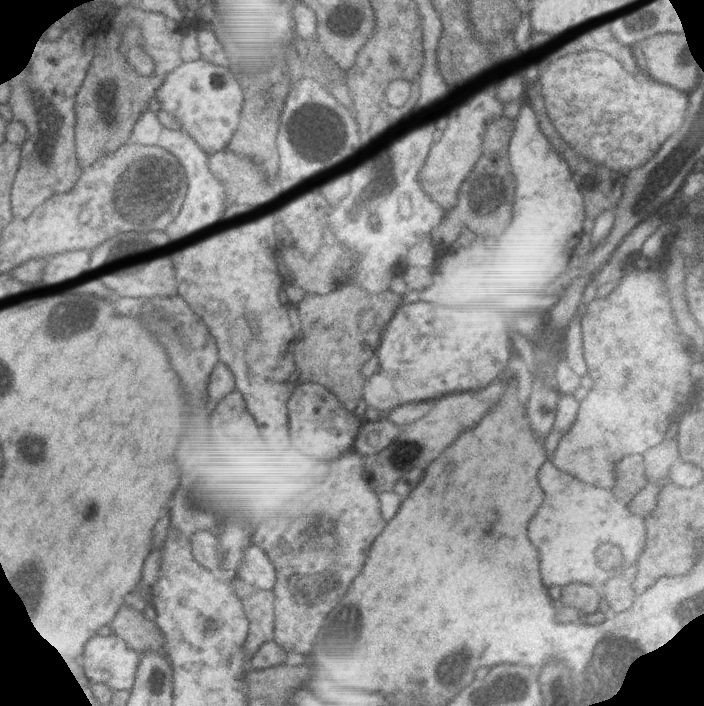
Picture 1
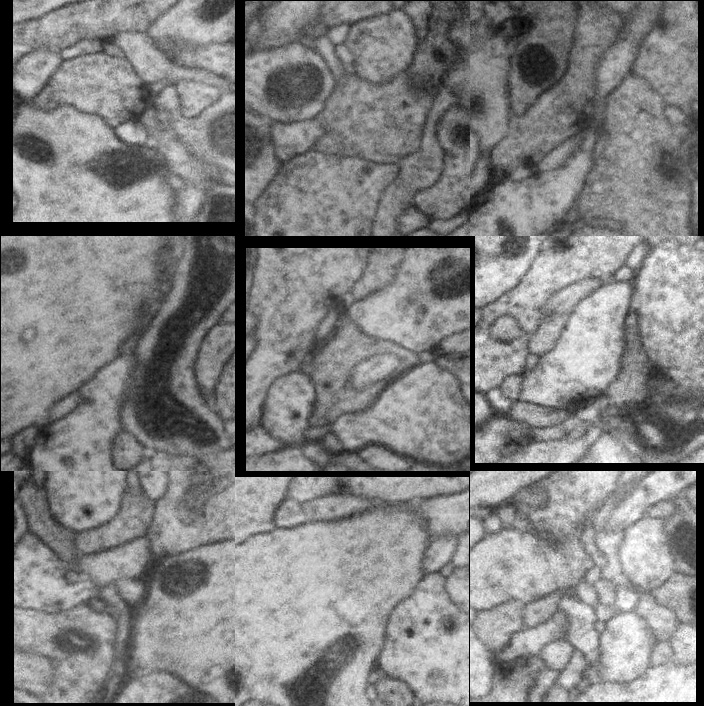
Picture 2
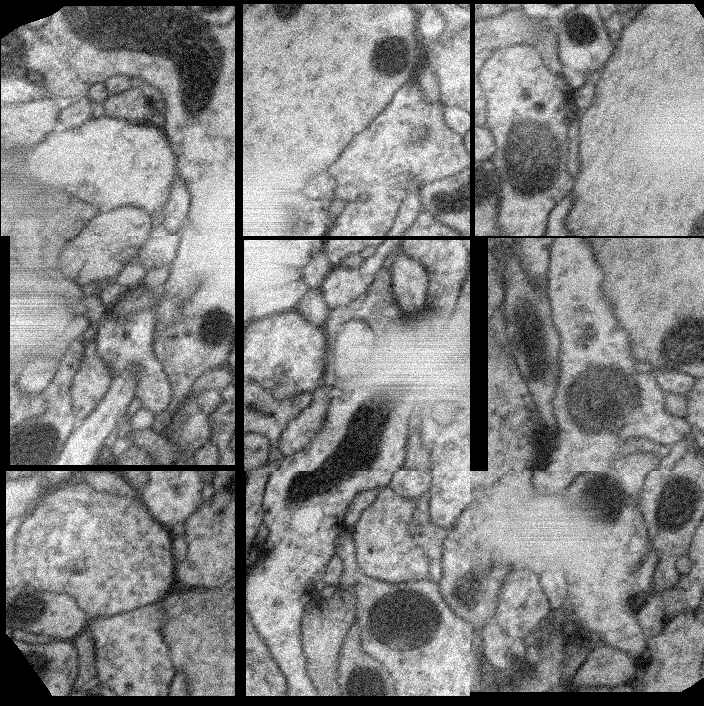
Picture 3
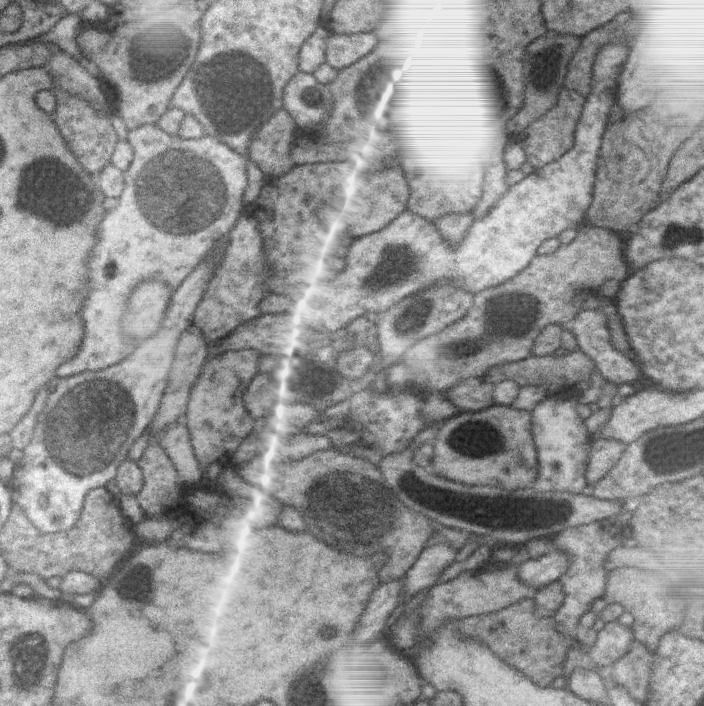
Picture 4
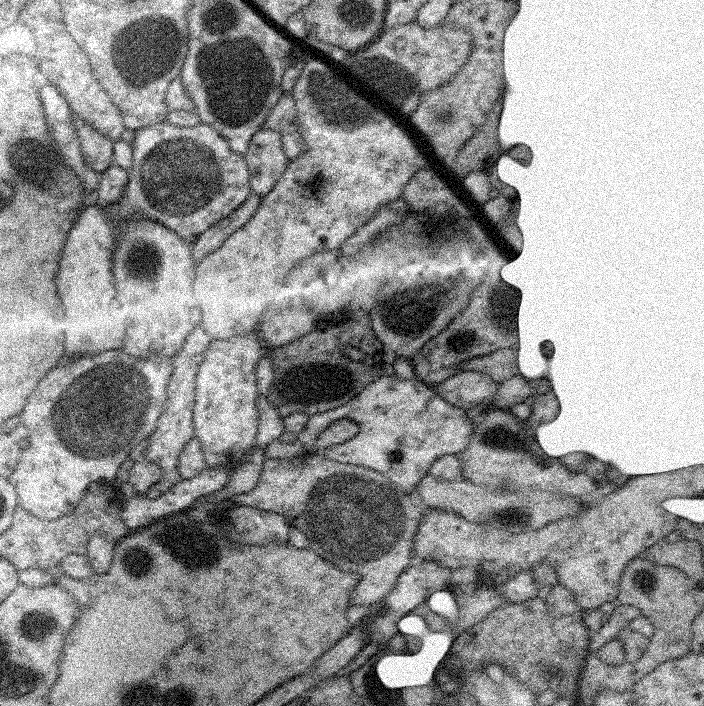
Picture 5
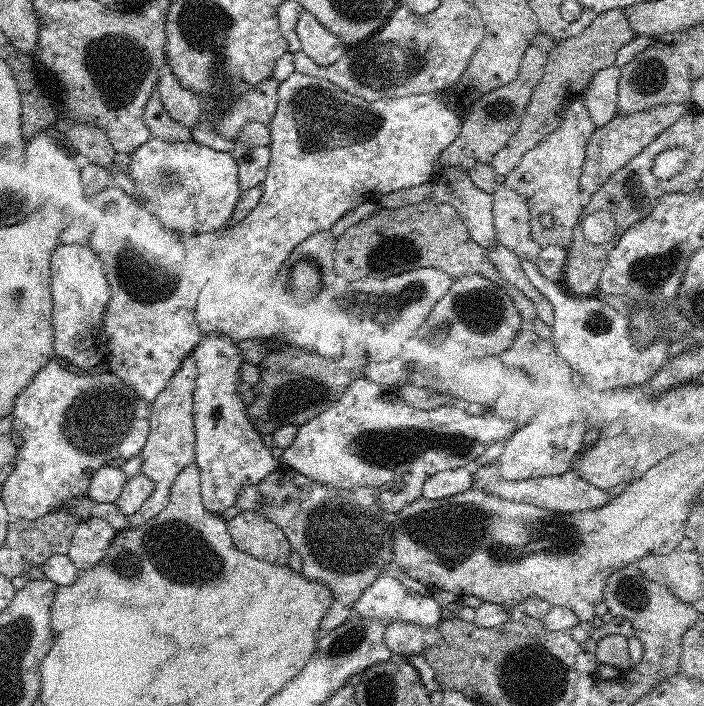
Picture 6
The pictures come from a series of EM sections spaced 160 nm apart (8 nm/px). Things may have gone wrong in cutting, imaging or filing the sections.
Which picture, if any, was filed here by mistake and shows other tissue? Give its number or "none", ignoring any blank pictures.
none

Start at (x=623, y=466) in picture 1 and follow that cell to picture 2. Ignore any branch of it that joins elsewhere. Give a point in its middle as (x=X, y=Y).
(x=496, y=627)

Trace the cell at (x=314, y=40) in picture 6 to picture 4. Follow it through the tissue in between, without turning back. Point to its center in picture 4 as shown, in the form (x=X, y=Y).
(x=341, y=51)

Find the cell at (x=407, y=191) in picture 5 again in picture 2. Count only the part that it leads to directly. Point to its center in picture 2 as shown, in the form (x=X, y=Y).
(x=469, y=148)

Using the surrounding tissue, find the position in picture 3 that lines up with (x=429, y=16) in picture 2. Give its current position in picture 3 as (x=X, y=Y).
(x=488, y=654)

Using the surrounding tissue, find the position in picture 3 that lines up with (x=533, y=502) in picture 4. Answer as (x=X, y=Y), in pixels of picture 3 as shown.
(x=126, y=319)

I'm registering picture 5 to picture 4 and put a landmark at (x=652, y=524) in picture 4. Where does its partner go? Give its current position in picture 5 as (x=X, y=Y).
(x=667, y=520)

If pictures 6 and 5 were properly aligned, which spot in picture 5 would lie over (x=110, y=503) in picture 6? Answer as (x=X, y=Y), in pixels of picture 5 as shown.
(x=112, y=495)

